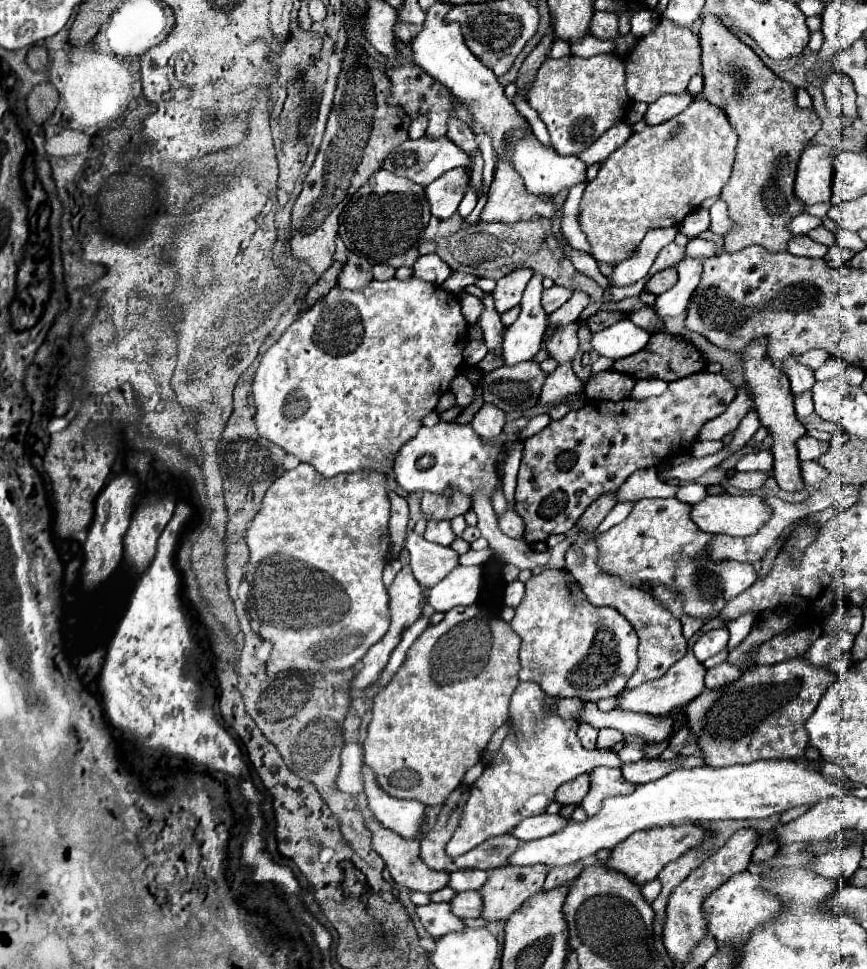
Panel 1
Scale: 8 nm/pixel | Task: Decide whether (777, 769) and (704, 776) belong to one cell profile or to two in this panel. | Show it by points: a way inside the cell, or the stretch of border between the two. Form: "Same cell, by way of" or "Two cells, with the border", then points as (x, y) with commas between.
Same cell, by way of (740, 772)

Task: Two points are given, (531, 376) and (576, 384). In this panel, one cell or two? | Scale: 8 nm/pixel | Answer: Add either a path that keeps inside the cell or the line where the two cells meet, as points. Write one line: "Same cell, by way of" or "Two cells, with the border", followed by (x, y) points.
Two cells, with the border (537, 408), (536, 403), (539, 399), (540, 391), (543, 387), (543, 382), (548, 378), (548, 375)

